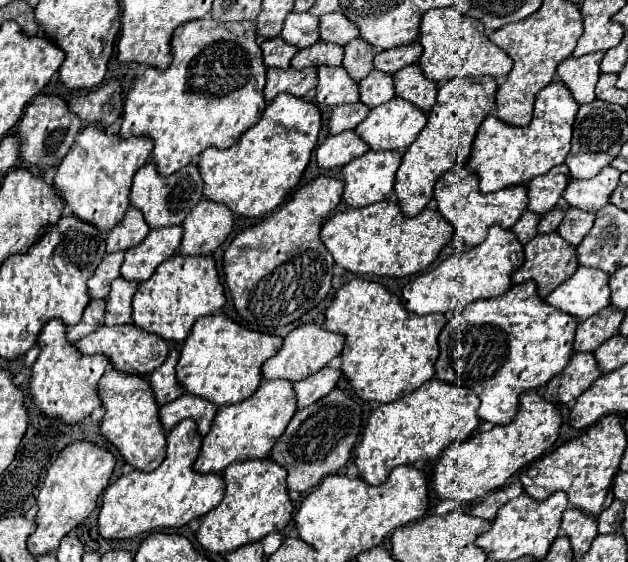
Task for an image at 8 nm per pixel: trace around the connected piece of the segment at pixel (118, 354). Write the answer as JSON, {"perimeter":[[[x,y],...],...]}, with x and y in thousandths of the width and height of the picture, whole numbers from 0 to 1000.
{"perimeter":[[[210,573],[197,577],[197,580],[159,580],[153,591],[124,605],[121,619],[134,630],[169,630],[178,641],[182,655],[188,655],[194,662],[226,665],[229,673],[245,655],[252,655],[258,648],[258,641],[268,633],[268,612],[261,601],[255,601],[252,594],[232,591]]]}

